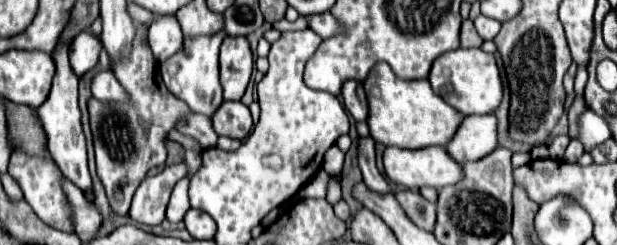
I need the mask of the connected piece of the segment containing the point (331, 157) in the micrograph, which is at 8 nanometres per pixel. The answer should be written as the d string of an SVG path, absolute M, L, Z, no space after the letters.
M332 146L324 156L324 170L328 174L340 174L342 164L344 164L344 152L338 146Z

